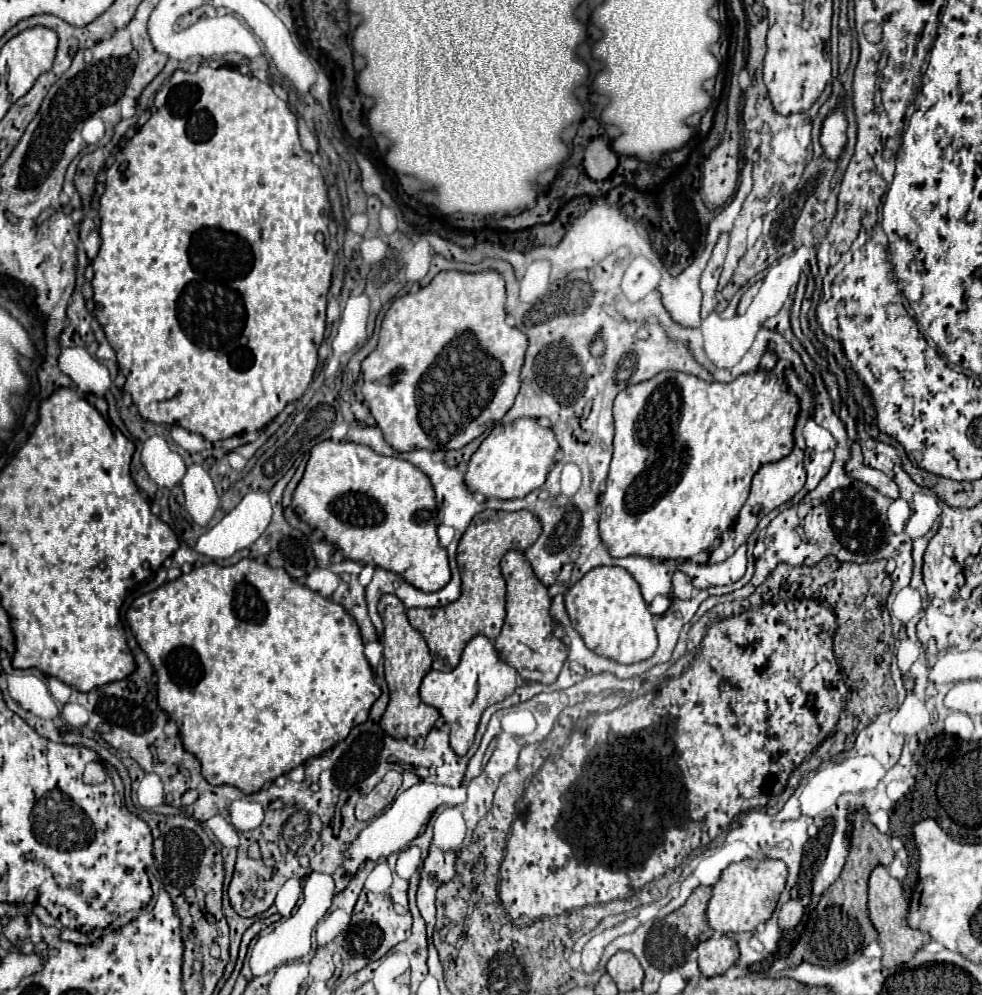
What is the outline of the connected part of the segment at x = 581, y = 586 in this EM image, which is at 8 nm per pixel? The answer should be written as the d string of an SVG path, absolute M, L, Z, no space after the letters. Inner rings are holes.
M602 565L588 571L566 591L564 601L574 629L594 653L626 665L644 661L656 653L654 617L648 611L636 579L626 569Z

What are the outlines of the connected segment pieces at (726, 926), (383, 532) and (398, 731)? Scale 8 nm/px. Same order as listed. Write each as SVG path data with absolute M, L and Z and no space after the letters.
M744 859L738 863L730 863L720 881L712 887L712 899L708 903L708 923L718 933L748 933L754 931L758 923L770 919L776 909L776 901L786 885L786 865L780 859Z
M322 441L310 453L306 473L294 491L292 507L306 523L324 531L326 541L342 549L346 559L394 571L404 577L410 585L422 591L438 591L450 581L448 553L440 545L436 533L436 493L432 489L430 477L416 469L416 465L412 465L410 461L404 461L400 457L378 455L376 451L368 449L368 445L360 443Z
M384 595L378 603L378 613L384 621L384 677L390 689L390 703L380 719L380 725L394 739L406 739L406 735L426 737L440 717L436 707L430 707L420 699L420 683L432 667L432 655L422 633L410 625L406 617L406 607L396 595Z

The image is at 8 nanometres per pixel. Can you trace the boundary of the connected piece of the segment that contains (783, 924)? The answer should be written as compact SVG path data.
M790 899L788 903L784 903L782 909L780 909L780 913L778 913L778 925L780 925L780 929L782 931L794 929L798 925L802 913L804 913L804 907L802 907L800 899Z

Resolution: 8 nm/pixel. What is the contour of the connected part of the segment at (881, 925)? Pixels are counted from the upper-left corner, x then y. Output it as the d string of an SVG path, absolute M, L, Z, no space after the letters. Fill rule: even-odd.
M884 865L874 867L874 871L870 875L870 881L868 881L868 909L870 909L870 921L878 931L878 943L884 951L884 957L882 957L884 967L896 967L896 965L902 965L902 963L910 961L914 957L914 953L924 943L928 943L928 939L930 939L928 933L908 927L908 923L906 923L908 903L904 899L902 885L900 885L898 879L890 877L890 873Z

